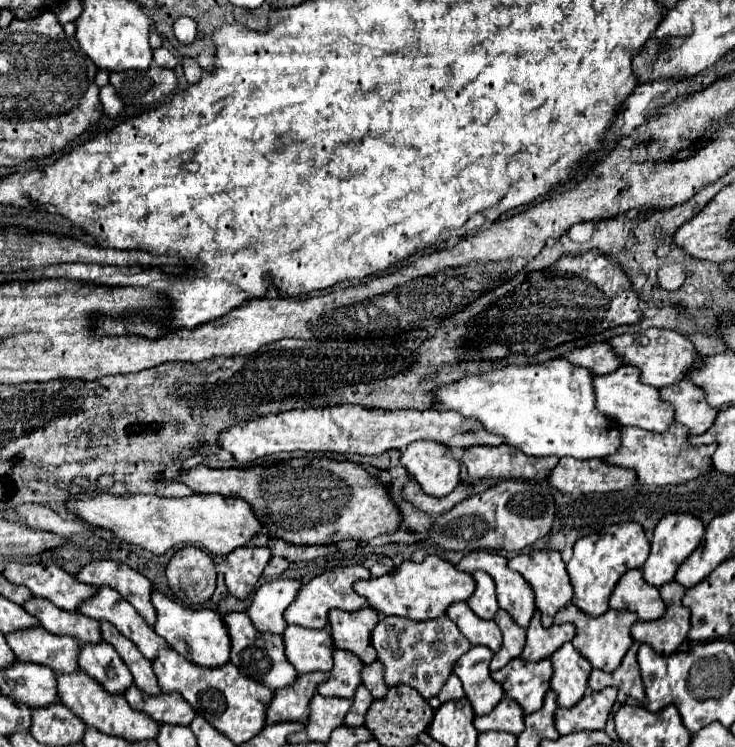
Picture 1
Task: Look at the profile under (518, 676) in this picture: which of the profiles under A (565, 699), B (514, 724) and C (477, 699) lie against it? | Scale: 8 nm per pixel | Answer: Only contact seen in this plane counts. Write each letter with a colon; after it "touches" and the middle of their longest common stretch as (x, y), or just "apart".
A: touches (552, 671)
B: touches (516, 702)
C: touches (497, 682)

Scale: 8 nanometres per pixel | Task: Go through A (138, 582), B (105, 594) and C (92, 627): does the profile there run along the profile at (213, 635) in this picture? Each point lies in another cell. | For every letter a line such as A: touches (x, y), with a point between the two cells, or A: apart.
A: touches (153, 606)
B: touches (160, 636)
C: apart

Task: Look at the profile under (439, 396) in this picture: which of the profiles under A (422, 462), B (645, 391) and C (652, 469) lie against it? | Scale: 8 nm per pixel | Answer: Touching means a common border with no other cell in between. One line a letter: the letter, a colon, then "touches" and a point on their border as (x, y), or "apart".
A: apart
B: touches (598, 409)
C: touches (617, 446)

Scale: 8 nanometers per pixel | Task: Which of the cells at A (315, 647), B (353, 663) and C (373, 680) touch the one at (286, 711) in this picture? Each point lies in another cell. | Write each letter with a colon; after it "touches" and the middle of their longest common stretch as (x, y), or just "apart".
A: touches (314, 671)
B: touches (321, 682)
C: apart

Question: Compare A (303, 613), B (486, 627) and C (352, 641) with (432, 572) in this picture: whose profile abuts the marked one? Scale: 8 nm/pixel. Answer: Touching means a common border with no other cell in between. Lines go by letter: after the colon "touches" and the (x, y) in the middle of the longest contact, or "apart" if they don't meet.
A: touches (356, 592)
B: touches (454, 602)
C: touches (374, 609)

